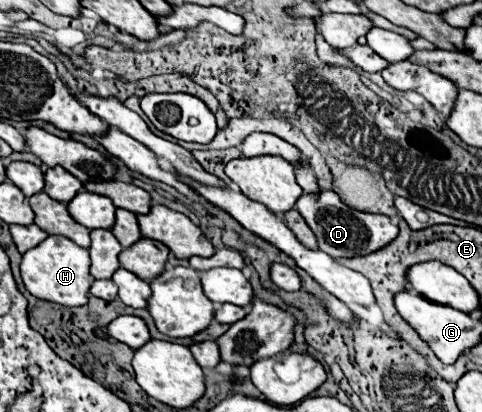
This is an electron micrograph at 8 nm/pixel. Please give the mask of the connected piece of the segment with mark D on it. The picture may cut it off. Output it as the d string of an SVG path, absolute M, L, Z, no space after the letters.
M324 190L320 196L316 196L316 202L308 200L308 196L300 196L296 206L308 222L310 230L316 234L318 248L332 258L354 258L372 254L388 246L398 236L398 226L394 226L388 216L352 212L346 204L340 202L340 198L332 190Z

